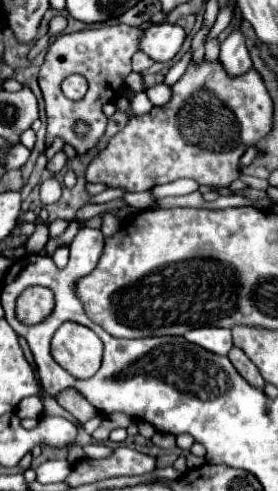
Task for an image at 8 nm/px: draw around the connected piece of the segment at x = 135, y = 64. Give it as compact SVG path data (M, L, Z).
M137 52L132 58L132 70L141 73L145 69L151 67L155 61L144 53Z

